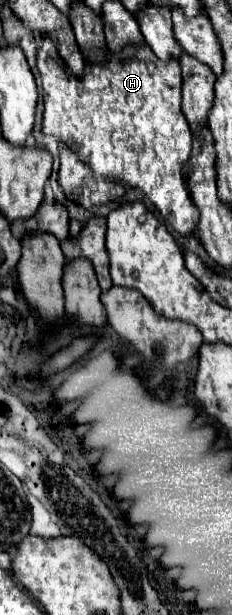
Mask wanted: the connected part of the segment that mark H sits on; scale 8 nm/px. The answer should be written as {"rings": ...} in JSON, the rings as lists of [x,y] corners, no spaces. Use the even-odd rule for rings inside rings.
{"rings":[[[48,36],[40,38],[38,70],[42,74],[44,88],[42,132],[46,136],[54,136],[60,144],[70,148],[76,156],[82,158],[82,162],[88,168],[92,168],[94,174],[102,176],[104,180],[114,180],[122,186],[142,190],[146,198],[158,208],[168,226],[172,226],[182,236],[190,236],[198,228],[200,212],[194,206],[186,178],[180,172],[182,164],[188,162],[192,154],[192,132],[186,124],[186,118],[182,116],[180,64],[162,64],[162,60],[158,60],[148,46],[138,50],[130,48],[130,52],[122,52],[122,56],[114,56],[112,52],[108,54],[108,64],[88,64],[84,78],[78,80],[62,64],[62,58],[58,56],[54,42]]]}

